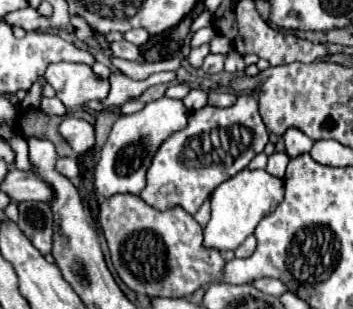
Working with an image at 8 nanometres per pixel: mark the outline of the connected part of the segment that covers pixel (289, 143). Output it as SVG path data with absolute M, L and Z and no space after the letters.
M288 129L288 133L284 135L284 143L286 143L286 153L290 159L308 153L314 145L314 141L306 137L304 133L300 133L298 129Z

